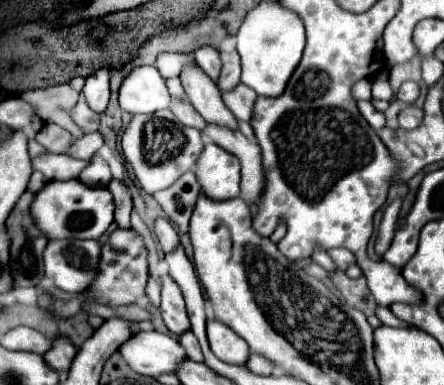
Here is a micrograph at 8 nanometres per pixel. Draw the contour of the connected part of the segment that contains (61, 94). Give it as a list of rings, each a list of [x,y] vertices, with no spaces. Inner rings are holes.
[[[69,84],[23,92],[21,98],[37,106],[37,114],[43,122],[59,124],[61,128],[69,130],[75,138],[83,136],[83,132],[77,126],[73,126],[73,120],[69,118],[69,112],[77,104],[77,98],[79,98],[79,92],[75,92]]]

